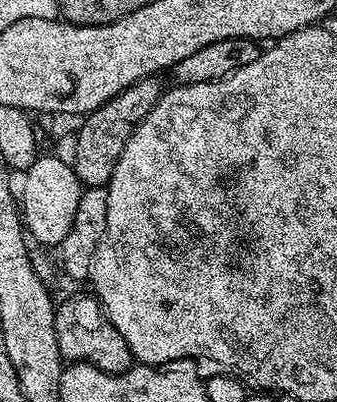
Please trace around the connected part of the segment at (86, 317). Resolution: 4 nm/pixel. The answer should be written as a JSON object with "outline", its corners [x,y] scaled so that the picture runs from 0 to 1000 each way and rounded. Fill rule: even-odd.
{"outline":[[[261,729],[228,731],[157,774],[163,786],[163,846],[175,846],[175,876],[196,903],[264,900],[282,915],[320,930],[362,930],[401,908],[377,846],[353,836],[353,816],[329,806],[312,771],[285,739]]]}

